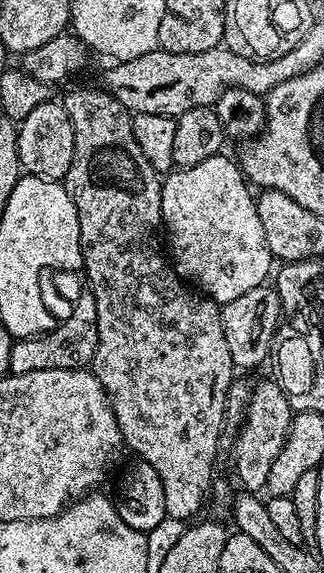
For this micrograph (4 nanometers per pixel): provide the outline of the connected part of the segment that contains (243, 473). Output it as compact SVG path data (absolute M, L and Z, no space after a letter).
M271 381L251 387L248 406L238 426L240 435L236 438L236 478L248 492L260 492L267 487L270 467L274 460L278 460L278 452L282 452L282 444L286 444L292 423L294 411L286 400L286 392L282 392L279 381Z

